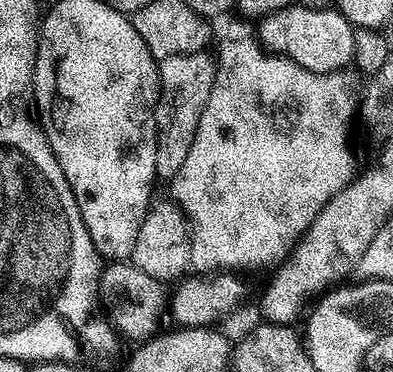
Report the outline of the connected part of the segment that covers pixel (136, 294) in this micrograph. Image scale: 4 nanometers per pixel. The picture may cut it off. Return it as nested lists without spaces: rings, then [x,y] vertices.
[[[112,260],[103,267],[100,273],[100,294],[103,297],[108,297],[108,306],[112,309],[111,325],[117,331],[120,329],[126,337],[133,338],[133,343],[145,342],[147,338],[153,338],[154,335],[161,333],[162,326],[160,326],[160,321],[166,318],[166,311],[170,306],[169,287],[163,282],[154,280],[154,276],[146,276],[146,272],[142,272],[139,268],[132,265],[131,261]]]

